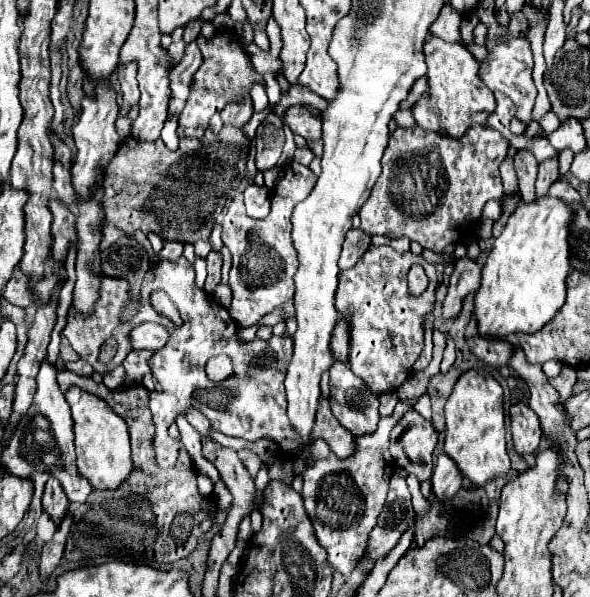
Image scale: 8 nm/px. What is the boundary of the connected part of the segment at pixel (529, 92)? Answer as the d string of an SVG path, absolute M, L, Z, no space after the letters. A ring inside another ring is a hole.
M511 34L507 36L505 44L497 44L495 48L489 50L487 64L481 64L481 68L479 68L479 76L489 90L493 90L493 92L499 90L513 100L513 104L517 106L517 118L523 124L531 124L531 112L533 112L533 104L535 104L535 96L537 96L537 88L533 84L531 74L533 74L533 54L531 54L529 40L513 38Z

